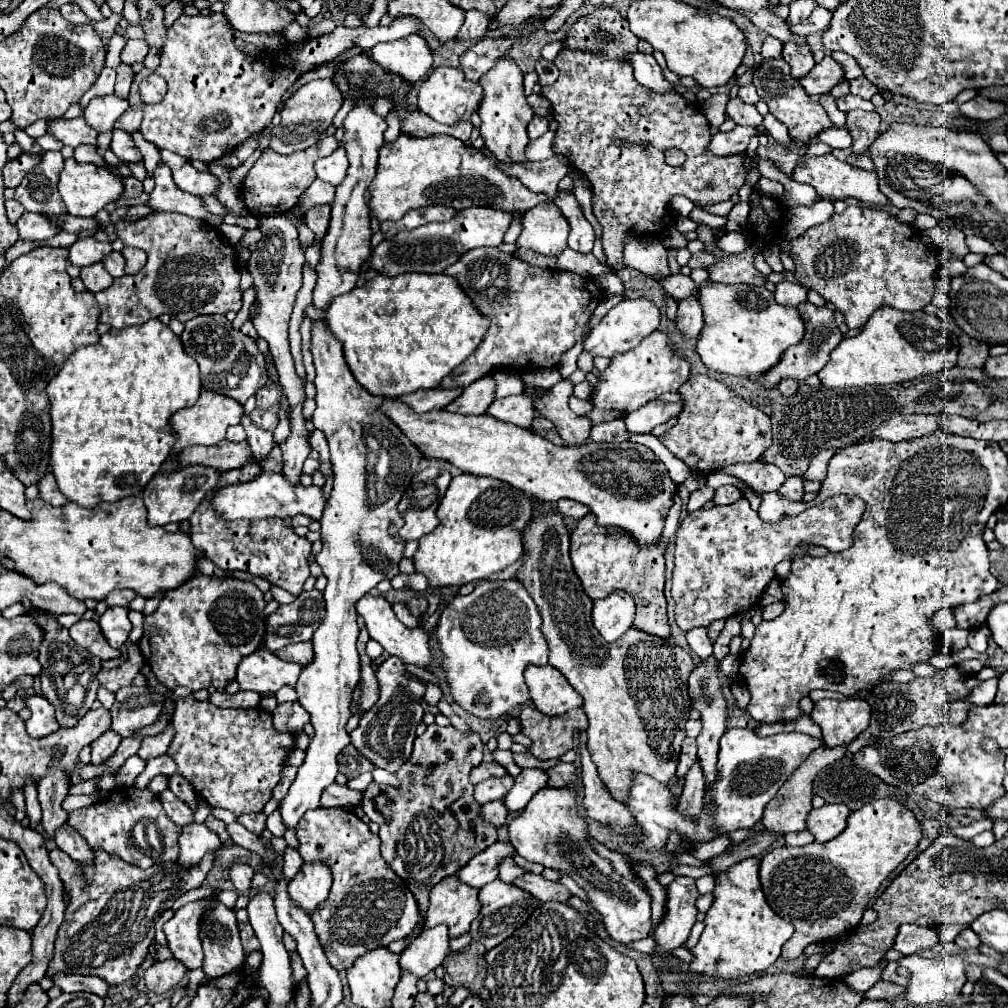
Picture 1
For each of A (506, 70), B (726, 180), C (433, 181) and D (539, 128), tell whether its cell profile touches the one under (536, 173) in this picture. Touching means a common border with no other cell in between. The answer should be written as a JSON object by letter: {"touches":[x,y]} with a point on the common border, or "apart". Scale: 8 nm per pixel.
{"A":{"touches":[511,163]},"B":{"touches":[564,157]},"C":{"touches":[520,181]},"D":"apart"}

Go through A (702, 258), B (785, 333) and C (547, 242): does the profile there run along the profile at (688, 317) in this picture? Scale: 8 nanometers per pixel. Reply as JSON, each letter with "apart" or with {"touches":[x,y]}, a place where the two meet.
{"A":"apart","B":{"touches":[703,315]},"C":"apart"}

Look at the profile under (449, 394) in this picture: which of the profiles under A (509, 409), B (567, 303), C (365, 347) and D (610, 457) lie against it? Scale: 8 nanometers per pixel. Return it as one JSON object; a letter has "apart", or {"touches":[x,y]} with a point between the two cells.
{"A":"apart","B":{"touches":[452,386]},"C":{"touches":[418,389]},"D":{"touches":[417,411]}}

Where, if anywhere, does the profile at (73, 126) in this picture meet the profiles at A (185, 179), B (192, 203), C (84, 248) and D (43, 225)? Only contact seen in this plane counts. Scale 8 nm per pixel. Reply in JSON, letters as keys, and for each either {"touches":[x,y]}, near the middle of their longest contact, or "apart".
{"A":"apart","B":"apart","C":"apart","D":"apart"}

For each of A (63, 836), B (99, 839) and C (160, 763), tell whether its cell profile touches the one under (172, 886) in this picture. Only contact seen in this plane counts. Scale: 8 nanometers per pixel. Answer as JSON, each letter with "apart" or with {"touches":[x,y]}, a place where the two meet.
{"A":{"touches":[69,856]},"B":{"touches":[131,863]},"C":"apart"}

